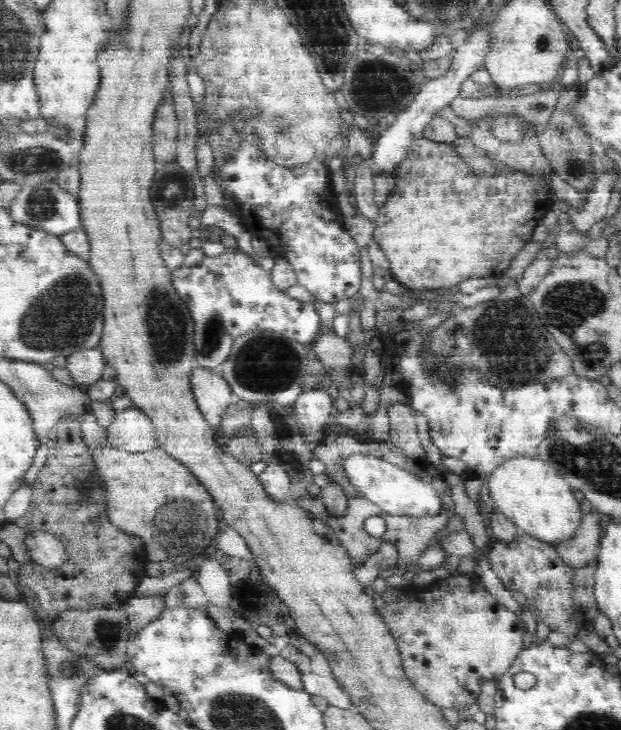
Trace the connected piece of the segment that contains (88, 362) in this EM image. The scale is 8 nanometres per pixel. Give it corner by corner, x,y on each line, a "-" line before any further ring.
99,348
83,349
70,353
67,362
70,376
83,387
101,380
106,364
102,351

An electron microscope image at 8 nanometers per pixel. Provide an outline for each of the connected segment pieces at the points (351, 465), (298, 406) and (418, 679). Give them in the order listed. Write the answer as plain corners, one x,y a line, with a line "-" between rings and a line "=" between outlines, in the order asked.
362,453
352,454
343,464
346,476
351,484
362,492
363,496
382,511
392,516
422,517
440,512
441,503
438,493
407,470
381,457
=
317,388
304,390
295,401
294,408
304,439
311,444
322,440
324,428
332,423
336,412
328,392
=
454,575
446,577
444,580
438,579
438,582
434,584
434,588
430,592
424,592
424,594
418,594
414,598
402,597
397,602
387,602
387,604
379,609
379,613
384,617
386,624
389,624
390,630
394,635
394,638
398,642
398,649
400,649
400,655
403,660
403,665
406,674
413,680
414,686
423,692
428,697
428,700
433,700
436,704
444,707
457,707
461,710
465,706
475,706
474,699
478,696
478,692
481,689
480,682
484,680
490,680
498,678
499,675
504,674
510,670
513,660
518,656
518,653
524,649
524,637
523,627
521,622
524,622
513,612
510,612
504,606
495,603
494,596
484,590
476,590
474,592
474,586
454,586

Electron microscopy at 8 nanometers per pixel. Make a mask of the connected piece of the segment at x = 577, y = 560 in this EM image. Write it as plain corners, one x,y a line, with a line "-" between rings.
596,514
586,515
574,538
556,544
556,554
562,563
573,569
592,565
596,558
596,546
602,529

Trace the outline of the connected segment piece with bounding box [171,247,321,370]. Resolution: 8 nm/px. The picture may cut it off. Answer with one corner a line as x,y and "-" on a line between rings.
227,248
218,256
205,255
195,266
182,265
171,270
172,287
180,301
182,308
190,311
194,323
194,342
196,361
199,366
220,370
221,365
230,356
235,340
248,332
258,329
269,329
280,334
286,334
291,339
309,344
320,332
320,317
312,303
302,302
291,298
286,291
278,288
272,280
268,270
264,270
260,263
240,249

